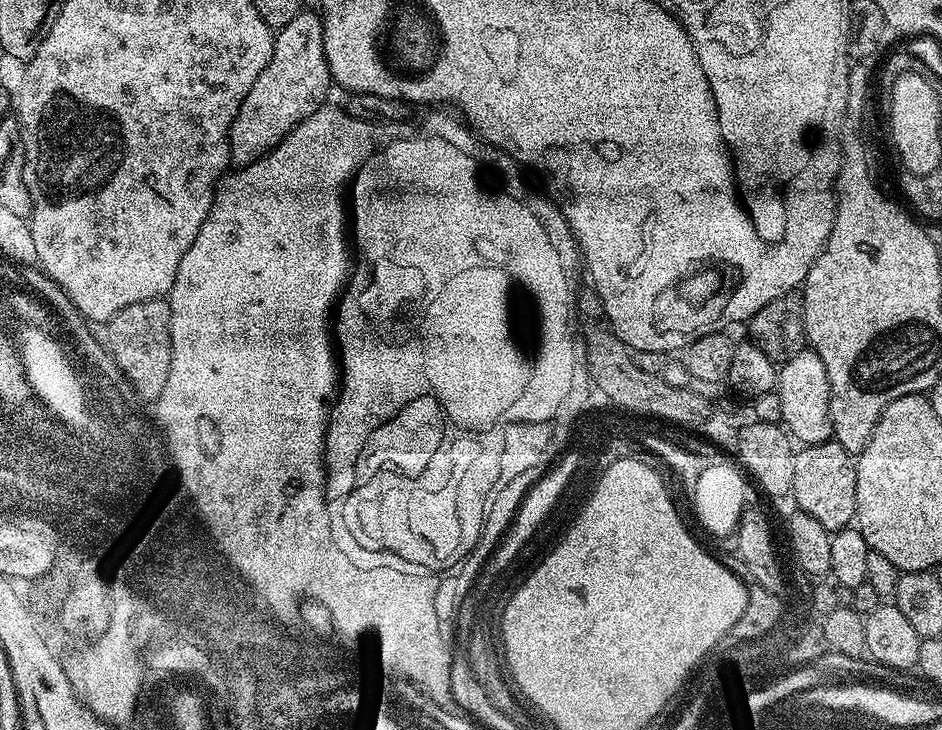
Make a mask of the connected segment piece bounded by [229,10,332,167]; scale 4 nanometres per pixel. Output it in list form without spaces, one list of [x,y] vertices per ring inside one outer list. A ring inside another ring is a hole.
[[[305,10],[277,31],[270,62],[251,86],[231,123],[231,163],[237,167],[252,164],[280,144],[306,117],[325,105],[330,86],[332,79],[325,58],[323,19]]]

